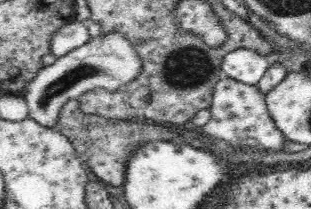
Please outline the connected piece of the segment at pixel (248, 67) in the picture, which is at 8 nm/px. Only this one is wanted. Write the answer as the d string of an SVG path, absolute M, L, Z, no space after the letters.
M236 49L224 56L221 71L226 78L256 86L270 67L271 61L265 55L252 49Z

